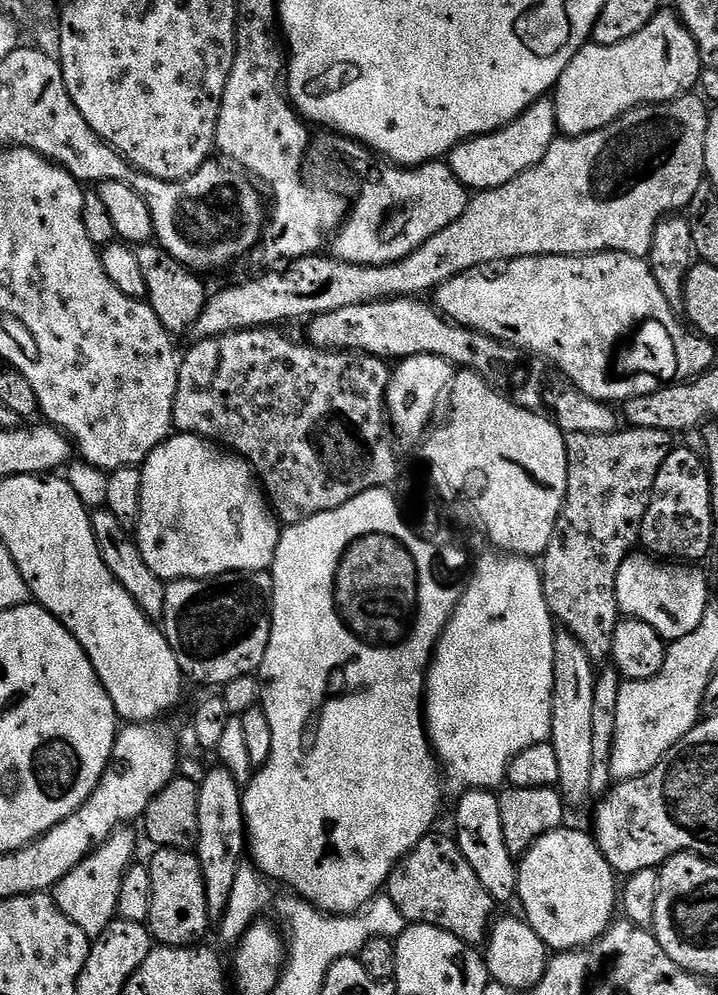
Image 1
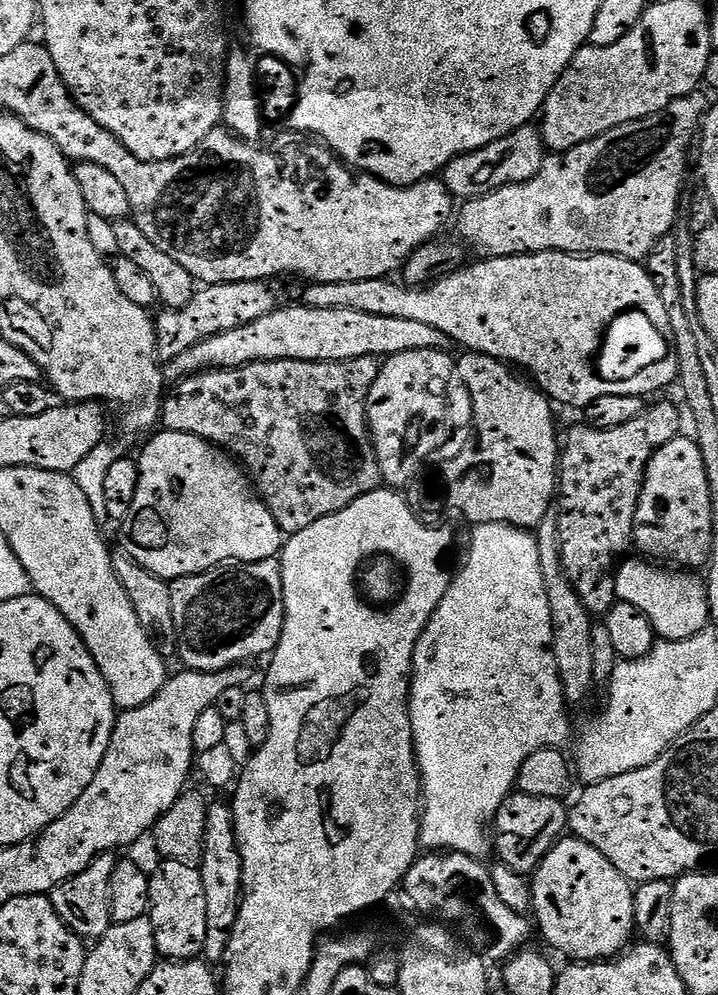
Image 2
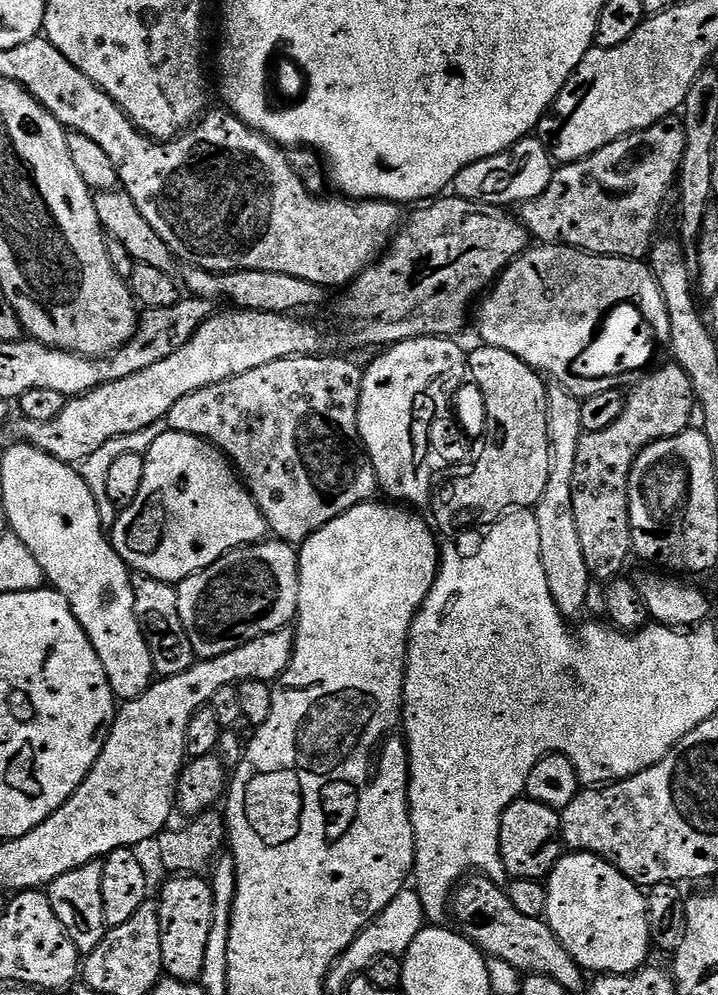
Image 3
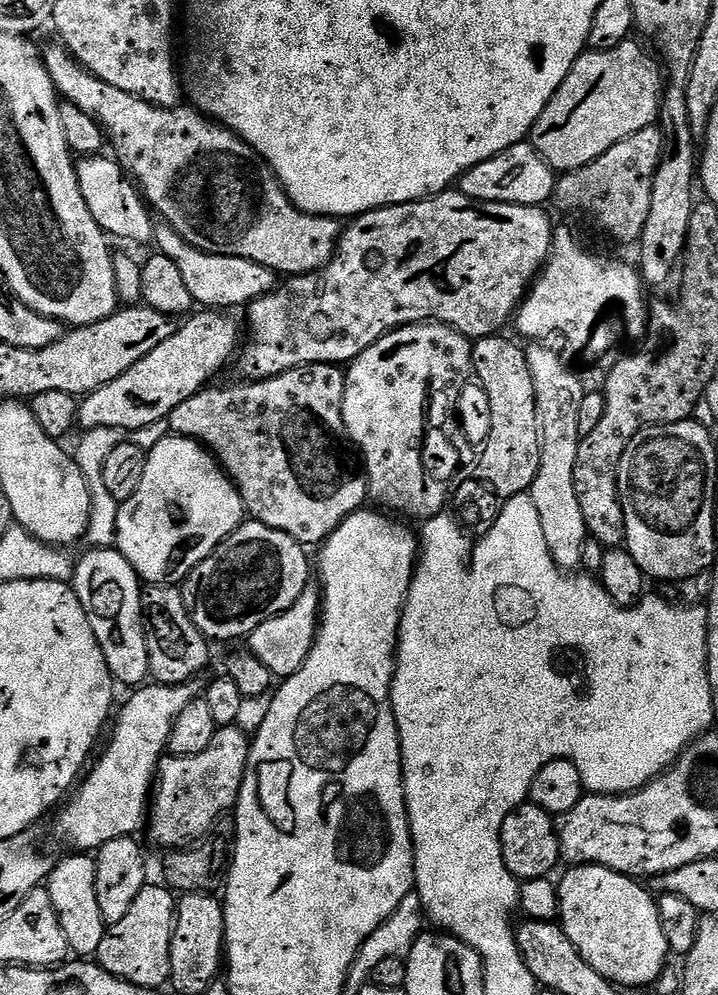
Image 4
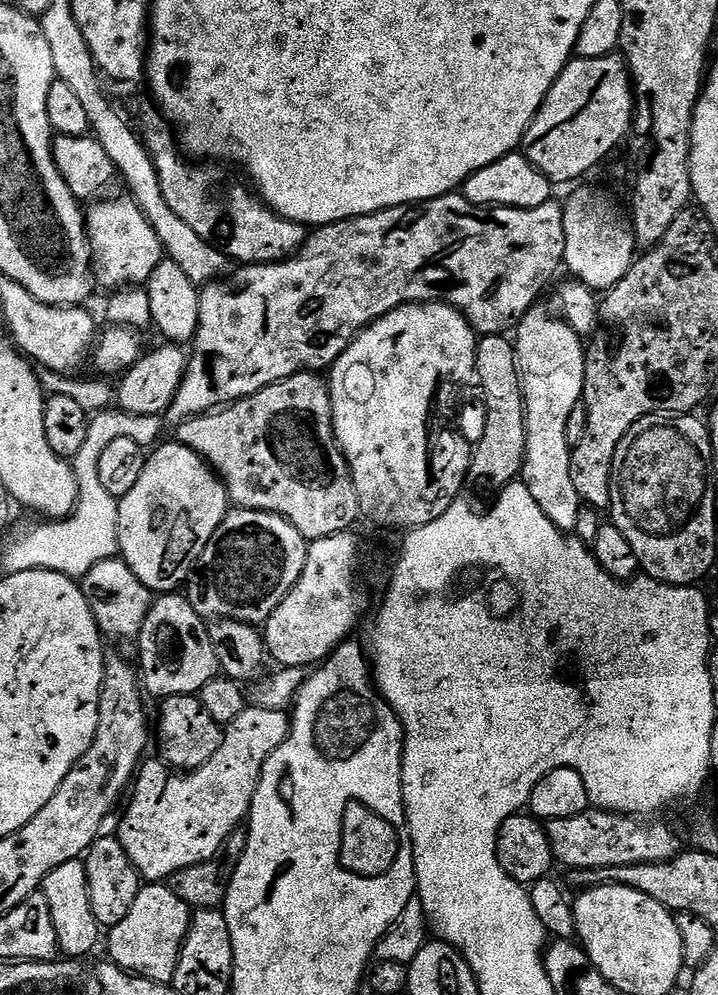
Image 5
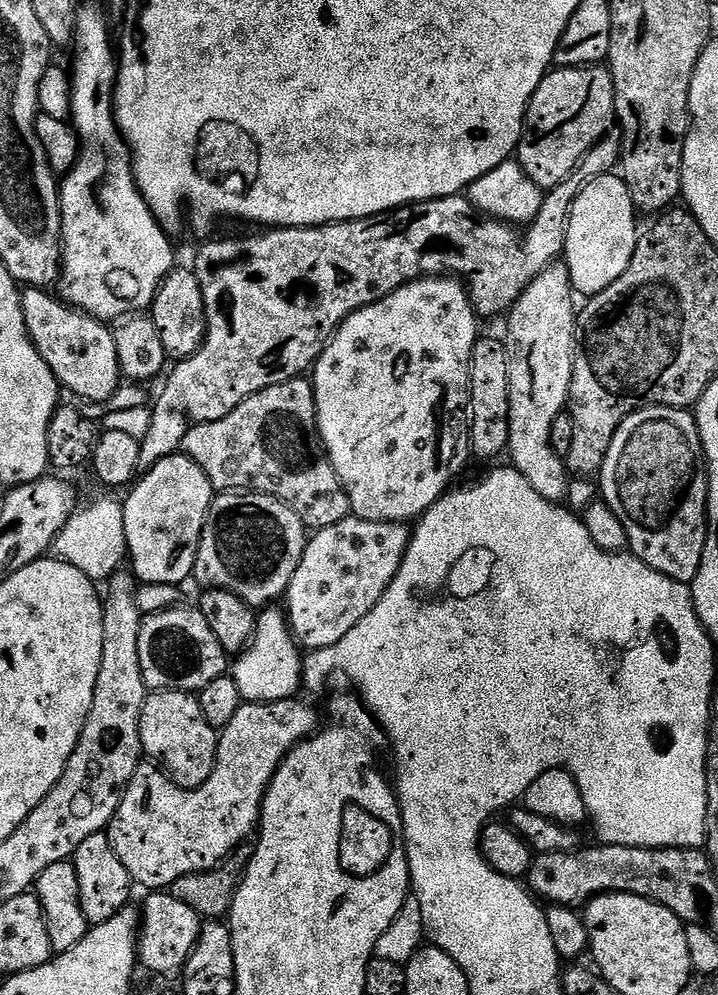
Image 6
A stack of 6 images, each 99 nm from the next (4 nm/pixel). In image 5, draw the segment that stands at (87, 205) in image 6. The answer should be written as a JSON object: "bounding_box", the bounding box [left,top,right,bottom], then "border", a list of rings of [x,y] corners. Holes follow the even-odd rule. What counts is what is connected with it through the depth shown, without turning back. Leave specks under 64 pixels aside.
{"bounding_box":[86,199,164,290],"border":[[[97,199],[86,212],[88,245],[92,248],[97,283],[99,287],[101,284],[104,288],[112,288],[111,290],[147,285],[150,274],[154,274],[164,256],[158,234],[154,234],[154,226],[150,226],[146,214],[142,214],[135,200],[104,199]]]}

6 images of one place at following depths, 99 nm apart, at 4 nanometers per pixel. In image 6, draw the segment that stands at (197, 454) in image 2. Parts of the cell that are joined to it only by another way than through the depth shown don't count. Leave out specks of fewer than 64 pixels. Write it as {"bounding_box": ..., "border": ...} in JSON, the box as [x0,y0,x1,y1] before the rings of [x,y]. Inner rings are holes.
{"bounding_box":[123,454,214,585],"border":[[[177,454],[147,469],[129,494],[123,505],[133,575],[145,585],[183,585],[183,580],[193,575],[202,530],[214,499],[210,478],[190,457]]]}

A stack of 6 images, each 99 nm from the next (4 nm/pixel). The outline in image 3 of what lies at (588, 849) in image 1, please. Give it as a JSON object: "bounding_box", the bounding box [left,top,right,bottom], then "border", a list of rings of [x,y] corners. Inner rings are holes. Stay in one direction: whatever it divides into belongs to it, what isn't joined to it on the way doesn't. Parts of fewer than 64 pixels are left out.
{"bounding_box":[543,851,653,976],"border":[[[569,851],[561,855],[552,873],[546,877],[546,887],[548,893],[543,919],[547,920],[558,942],[570,950],[585,973],[630,976],[649,963],[648,952],[651,953],[653,947],[648,921],[648,897],[641,885],[623,876],[618,869],[610,866],[610,862],[589,852]]]}

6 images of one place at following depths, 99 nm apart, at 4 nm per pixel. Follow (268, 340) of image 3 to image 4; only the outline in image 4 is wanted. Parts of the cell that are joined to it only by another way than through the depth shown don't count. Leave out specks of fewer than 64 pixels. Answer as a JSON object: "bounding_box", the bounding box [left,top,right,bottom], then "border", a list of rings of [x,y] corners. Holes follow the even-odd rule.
{"bounding_box":[79,310,242,434],"border":[[[200,310],[188,318],[193,318],[193,320],[185,319],[183,321],[185,324],[181,323],[175,334],[166,338],[166,342],[162,342],[162,346],[150,350],[150,354],[146,354],[146,358],[142,358],[142,362],[134,362],[134,366],[130,366],[130,370],[126,370],[126,374],[122,374],[114,382],[102,386],[98,390],[89,392],[80,400],[79,427],[84,430],[123,428],[125,433],[131,434],[138,431],[139,428],[158,422],[159,419],[167,419],[174,410],[174,406],[182,406],[182,402],[186,402],[186,398],[204,391],[206,385],[215,381],[212,379],[227,366],[228,359],[232,355],[232,359],[237,355],[242,339],[240,340],[240,332],[236,329],[235,322],[228,316],[231,315],[220,310]]]}

